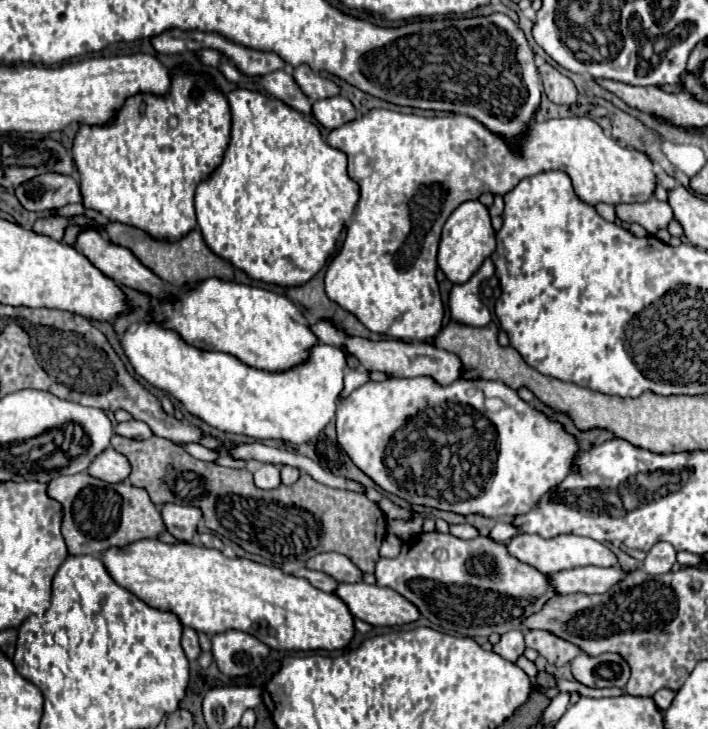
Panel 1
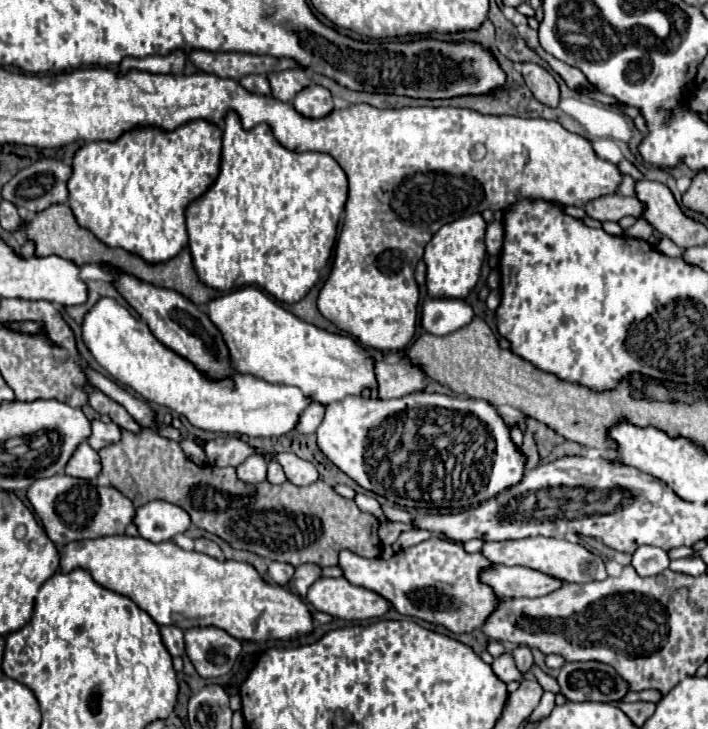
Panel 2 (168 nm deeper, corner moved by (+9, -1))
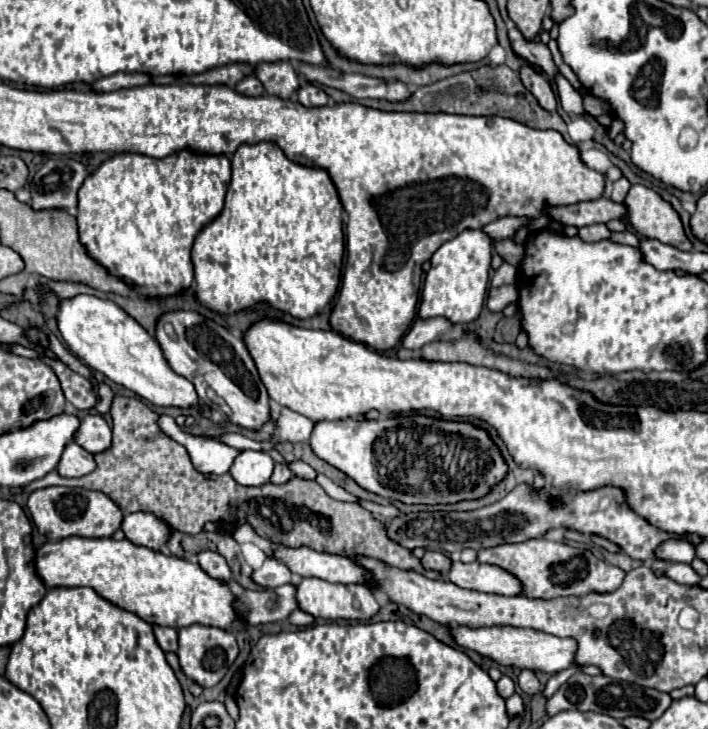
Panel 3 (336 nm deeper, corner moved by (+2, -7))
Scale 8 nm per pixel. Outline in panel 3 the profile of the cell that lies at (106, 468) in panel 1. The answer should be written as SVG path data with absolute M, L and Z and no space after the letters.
M70 442L66 446L66 452L62 454L62 460L56 468L56 472L64 478L80 478L90 474L96 468L96 460L90 452L86 452L80 444Z

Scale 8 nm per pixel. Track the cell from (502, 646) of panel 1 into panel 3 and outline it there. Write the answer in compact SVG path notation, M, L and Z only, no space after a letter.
M502 676L496 686L498 686L498 694L502 698L508 698L508 696L512 696L516 692L516 684L514 684L514 680L510 676Z

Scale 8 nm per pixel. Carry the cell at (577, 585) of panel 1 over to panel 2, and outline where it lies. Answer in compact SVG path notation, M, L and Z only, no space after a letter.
M495 564L483 570L483 574L479 574L479 582L487 582L487 586L491 586L497 596L505 598L545 596L563 586L563 582L559 582L557 578L545 576L531 568L495 566Z

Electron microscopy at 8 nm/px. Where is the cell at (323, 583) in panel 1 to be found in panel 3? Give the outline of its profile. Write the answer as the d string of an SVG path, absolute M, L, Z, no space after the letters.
M268 558L264 562L264 566L254 572L252 578L254 578L254 582L258 582L264 588L276 588L276 586L292 582L292 572L280 560Z

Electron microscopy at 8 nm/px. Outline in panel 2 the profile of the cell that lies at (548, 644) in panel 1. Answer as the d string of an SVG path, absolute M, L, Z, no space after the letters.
M517 646L511 654L513 654L515 666L519 668L519 672L527 674L531 670L531 666L533 666L533 654L531 654L531 650L527 646Z

